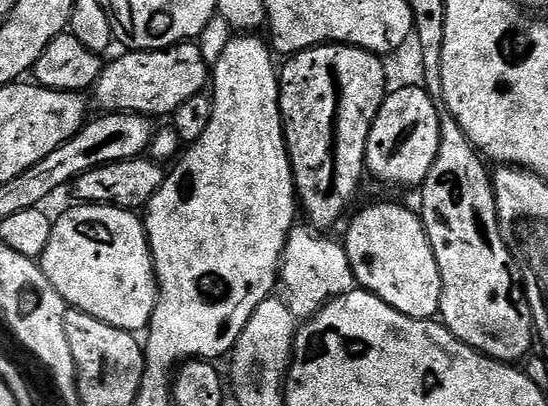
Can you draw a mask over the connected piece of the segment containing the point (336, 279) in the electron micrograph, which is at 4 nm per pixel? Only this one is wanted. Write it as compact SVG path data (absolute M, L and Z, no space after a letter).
M294 226L285 252L281 255L279 287L280 290L285 290L283 300L298 321L312 319L314 313L320 311L325 304L354 290L355 287L353 266L349 255L345 252L344 242L337 240L336 243L333 239L325 238L329 237L308 226Z

